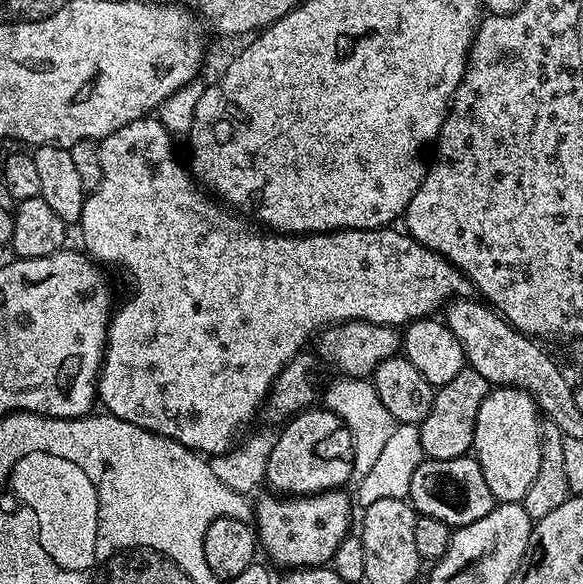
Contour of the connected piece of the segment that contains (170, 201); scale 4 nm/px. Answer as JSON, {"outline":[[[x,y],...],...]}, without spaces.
{"outline":[[[156,118],[136,120],[127,126],[123,126],[119,130],[115,130],[110,136],[106,136],[104,140],[100,141],[101,181],[97,189],[88,193],[85,197],[85,205],[83,206],[83,214],[81,215],[81,222],[79,225],[81,240],[85,243],[85,245],[83,245],[84,251],[88,253],[92,259],[96,260],[98,264],[102,266],[114,264],[115,267],[122,268],[122,270],[133,279],[133,293],[131,293],[122,304],[120,301],[119,307],[110,315],[109,333],[105,339],[105,361],[101,363],[101,372],[97,376],[97,400],[99,401],[100,407],[101,404],[105,407],[102,409],[104,409],[108,415],[119,418],[123,422],[131,422],[135,426],[139,426],[148,432],[154,432],[160,436],[171,438],[175,442],[179,442],[183,446],[193,449],[193,451],[198,454],[204,454],[206,457],[218,456],[234,447],[235,441],[238,439],[237,431],[239,431],[256,412],[258,415],[259,409],[264,405],[273,387],[275,378],[283,370],[283,366],[308,345],[305,343],[308,342],[309,335],[311,335],[313,331],[316,333],[326,326],[340,324],[346,320],[366,320],[372,324],[404,326],[411,320],[432,317],[434,313],[436,313],[433,312],[436,308],[437,311],[444,309],[446,303],[452,301],[454,298],[465,298],[470,295],[471,285],[469,281],[465,279],[462,272],[455,267],[450,260],[443,258],[435,250],[423,246],[418,240],[413,239],[412,236],[406,234],[404,231],[398,230],[398,232],[396,232],[396,227],[393,226],[386,226],[384,228],[342,228],[340,232],[315,232],[312,234],[274,234],[269,230],[258,230],[256,227],[253,227],[254,229],[249,228],[250,221],[248,219],[242,218],[236,211],[230,210],[224,203],[218,202],[204,187],[202,187],[202,185],[197,183],[196,179],[191,175],[190,169],[183,163],[182,157],[181,160],[177,157],[177,152],[173,149],[173,140],[174,137],[171,133],[167,131],[167,129],[162,126],[161,121]]]}

